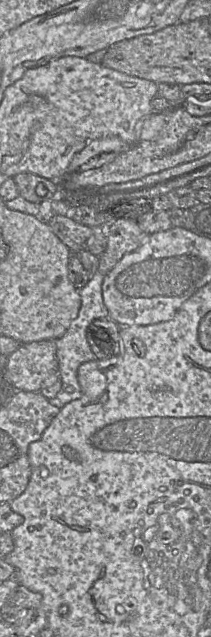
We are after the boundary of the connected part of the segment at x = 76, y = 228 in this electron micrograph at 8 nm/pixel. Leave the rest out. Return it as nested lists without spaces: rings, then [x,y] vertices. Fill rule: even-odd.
[[[53,216],[47,223],[53,233],[69,248],[71,253],[87,249],[92,228],[77,223],[70,217]]]

